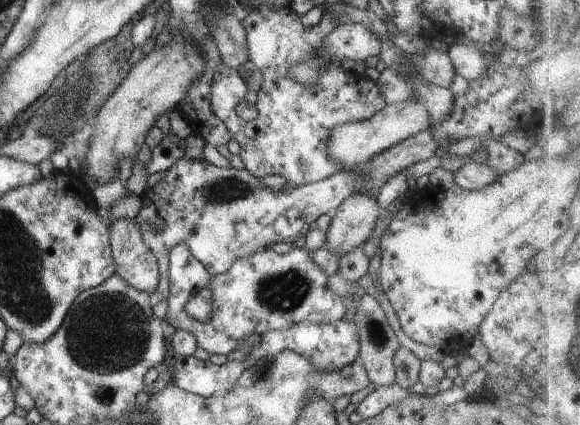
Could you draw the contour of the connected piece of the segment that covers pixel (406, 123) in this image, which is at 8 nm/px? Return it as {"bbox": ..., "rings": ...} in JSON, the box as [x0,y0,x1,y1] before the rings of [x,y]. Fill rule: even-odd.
{"bbox":[328,99,431,170],"rings":[[[419,99],[387,104],[365,121],[344,123],[333,128],[329,132],[328,152],[336,162],[342,165],[342,169],[349,170],[364,164],[384,149],[392,148],[404,142],[409,136],[414,136],[429,127],[431,127],[429,112]]]}

